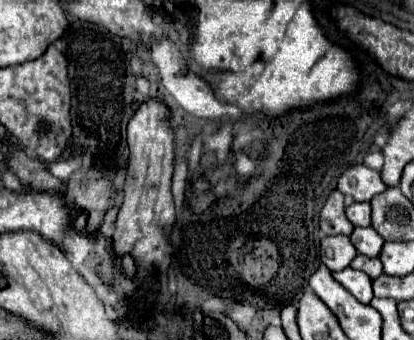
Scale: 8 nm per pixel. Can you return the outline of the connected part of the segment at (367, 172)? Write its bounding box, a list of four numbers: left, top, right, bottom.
[338,164,386,202]

